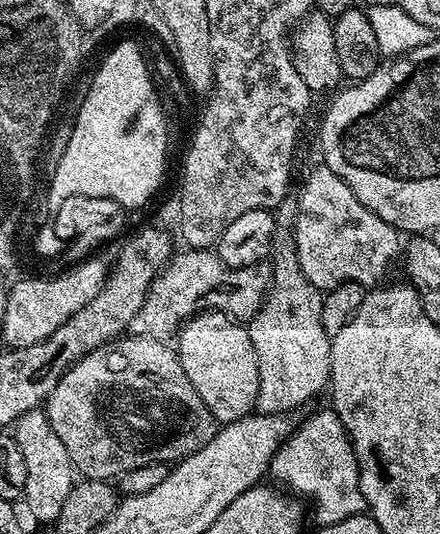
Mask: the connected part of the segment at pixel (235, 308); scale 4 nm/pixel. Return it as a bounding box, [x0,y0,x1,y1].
[131,250,271,341]

